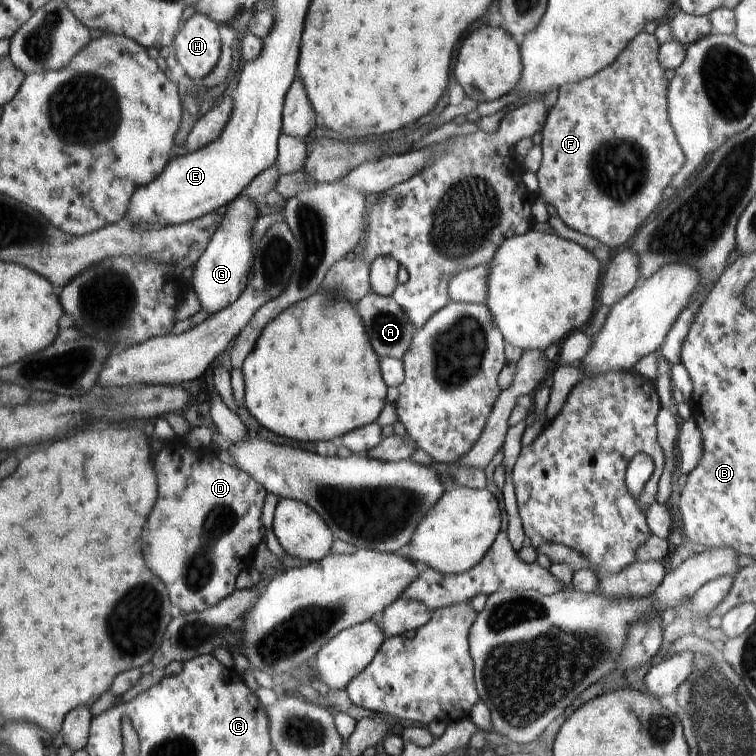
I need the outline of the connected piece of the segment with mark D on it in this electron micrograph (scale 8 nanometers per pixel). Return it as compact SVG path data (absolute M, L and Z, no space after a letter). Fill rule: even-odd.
M167 442L163 448L160 449L158 454L156 454L154 472L156 472L158 484L158 498L156 498L156 504L154 504L154 508L152 508L152 512L150 512L148 520L146 520L146 526L144 526L144 530L142 530L142 556L144 556L144 562L146 562L146 566L165 584L171 604L178 606L182 613L194 611L204 612L204 610L209 609L211 606L216 606L218 602L224 600L224 598L234 592L239 573L243 567L251 564L254 548L257 547L264 538L261 514L268 492L262 484L258 484L254 478L250 478L244 470L221 462L216 456L212 456L212 454L208 454L208 452L202 454L202 452L198 452L198 450L192 450L192 448L186 448L186 446L182 446L182 444L174 444L174 442Z

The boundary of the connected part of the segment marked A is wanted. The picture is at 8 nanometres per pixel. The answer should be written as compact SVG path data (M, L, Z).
M372 290L355 303L355 306L360 318L362 318L366 336L368 336L370 344L372 344L372 348L379 358L388 357L402 360L410 348L416 330L414 324L408 320L406 312L402 310L402 306L392 298L392 295L380 296Z

